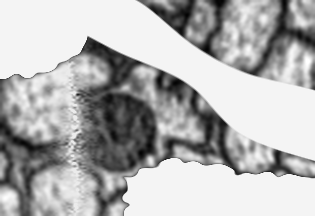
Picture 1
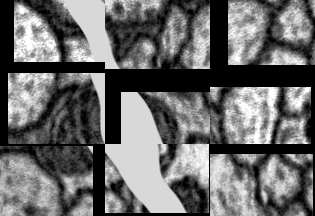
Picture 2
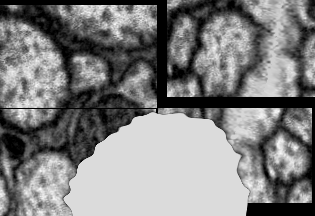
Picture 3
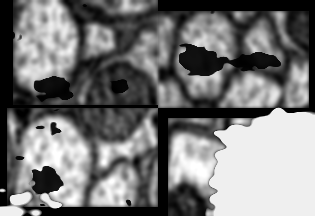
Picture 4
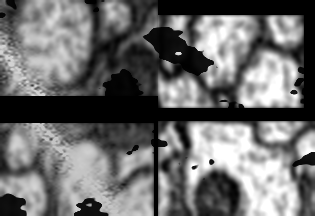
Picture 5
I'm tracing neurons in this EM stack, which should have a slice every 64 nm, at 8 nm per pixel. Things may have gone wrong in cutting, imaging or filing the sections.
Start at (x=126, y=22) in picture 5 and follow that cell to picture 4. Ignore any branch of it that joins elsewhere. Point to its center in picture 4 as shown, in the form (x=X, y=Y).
(x=99, y=40)

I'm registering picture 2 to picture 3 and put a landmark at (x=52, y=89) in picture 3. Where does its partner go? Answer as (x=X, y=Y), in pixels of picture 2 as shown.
(x=40, y=82)

